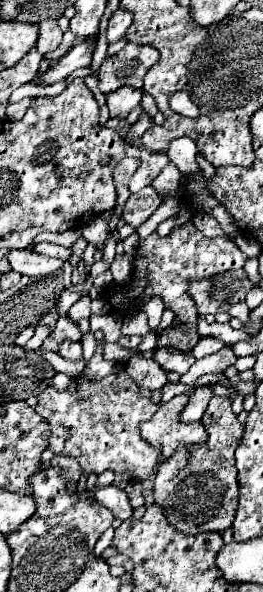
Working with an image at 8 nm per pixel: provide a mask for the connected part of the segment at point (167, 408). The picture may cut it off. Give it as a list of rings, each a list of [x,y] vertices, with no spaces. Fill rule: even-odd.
[[[176,395],[168,403],[158,403],[158,411],[152,419],[138,425],[140,437],[160,447],[160,457],[168,459],[180,445],[190,447],[206,439],[206,429],[202,423],[182,423],[178,421],[178,411],[186,405],[188,395]]]

